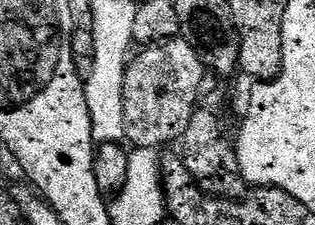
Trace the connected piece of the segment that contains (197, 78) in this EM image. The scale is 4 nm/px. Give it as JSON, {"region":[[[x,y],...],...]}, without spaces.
{"region":[[[183,38],[169,39],[166,43],[155,43],[144,48],[142,55],[134,54],[125,69],[123,81],[123,121],[125,139],[136,147],[164,149],[168,143],[176,144],[184,135],[193,112],[199,107],[200,86],[207,74],[201,55]]]}

